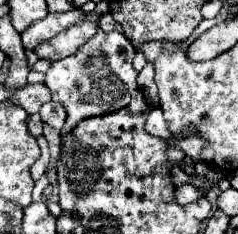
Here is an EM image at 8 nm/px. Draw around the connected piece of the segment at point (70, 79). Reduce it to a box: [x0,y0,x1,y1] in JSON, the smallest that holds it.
[45,30,137,134]

